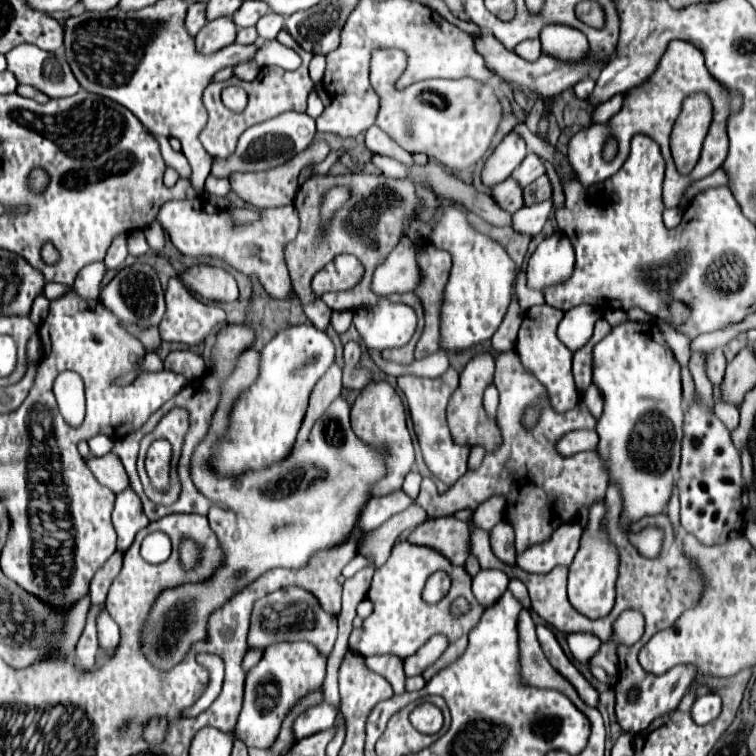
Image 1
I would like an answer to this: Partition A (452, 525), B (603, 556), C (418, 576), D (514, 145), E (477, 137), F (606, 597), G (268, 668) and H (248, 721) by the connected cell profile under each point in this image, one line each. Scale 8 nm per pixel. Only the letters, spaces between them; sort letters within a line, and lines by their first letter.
A
B F
C
D
E
G H

